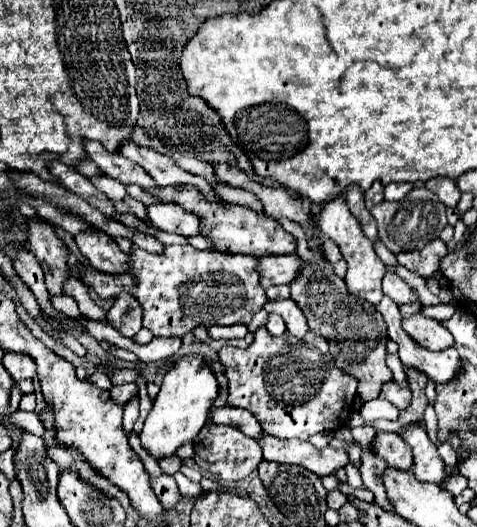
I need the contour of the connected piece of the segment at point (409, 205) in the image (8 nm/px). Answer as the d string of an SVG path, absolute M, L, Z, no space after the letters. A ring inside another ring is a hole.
M412 189L400 203L380 203L370 209L372 217L376 219L378 225L378 235L380 241L394 253L404 253L404 251L420 251L424 249L432 239L438 239L442 229L446 227L446 207L440 203L440 199L428 191L428 189Z

